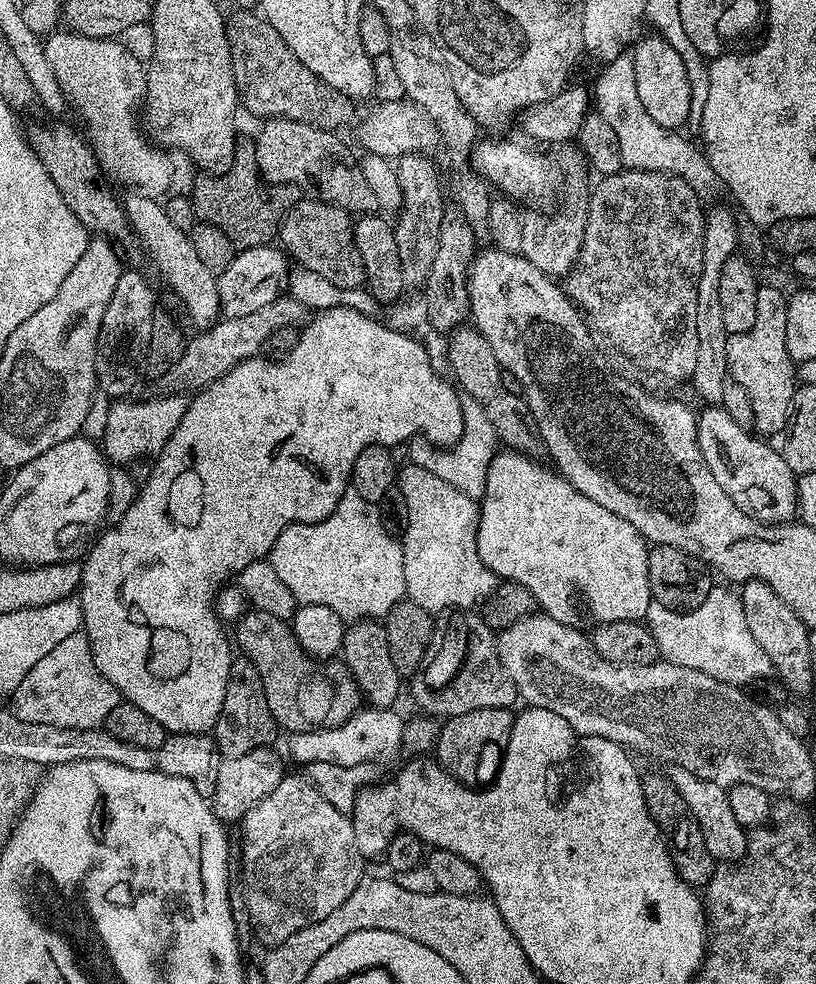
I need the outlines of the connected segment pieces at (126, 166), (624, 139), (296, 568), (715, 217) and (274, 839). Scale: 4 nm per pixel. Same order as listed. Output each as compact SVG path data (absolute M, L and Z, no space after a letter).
M71 30L60 31L53 31L44 40L46 59L49 60L50 66L54 69L54 78L58 78L58 86L62 86L71 107L73 104L76 107L77 114L84 119L85 129L83 128L83 131L86 133L86 139L92 153L95 154L96 160L100 164L100 169L105 176L111 178L117 185L119 185L118 183L129 184L132 187L129 189L135 190L137 193L153 198L163 197L169 191L167 188L171 186L172 175L176 172L171 158L168 157L171 155L147 139L144 139L145 141L139 140L132 133L132 115L135 112L137 115L138 101L143 97L146 87L145 61L140 61L126 45L120 44L124 42L119 39L99 40L89 36L79 36Z
M625 54L609 60L601 68L604 69L596 80L596 92L594 88L594 108L602 118L606 118L606 122L610 122L610 130L614 130L618 138L618 150L622 154L624 168L677 176L685 180L701 198L708 198L718 188L715 170L697 145L695 148L686 137L680 136L684 134L658 126L658 122L646 114L642 102L638 102L638 86L631 55Z
M351 490L342 494L338 506L324 520L313 524L288 524L286 530L278 534L278 542L274 542L266 559L297 602L328 606L345 622L379 621L406 596L403 543L383 524L379 507Z
M728 208L707 209L704 217L704 253L702 254L702 274L698 278L698 302L694 309L694 322L698 325L698 358L694 358L694 374L690 385L708 406L719 405L722 386L729 379L726 362L726 342L729 335L722 323L722 301L718 295L718 282L722 279L722 262L737 255L736 243L740 240L740 228L736 225L737 213Z
M285 775L284 780L278 782L278 786L274 786L274 790L270 790L270 794L266 794L266 798L262 798L262 802L258 802L244 815L239 828L238 843L240 845L240 857L242 858L242 883L250 922L252 923L252 934L255 943L257 945L259 943L264 944L265 949L277 948L279 944L286 942L286 938L290 938L290 934L298 934L298 930L306 930L306 926L310 926L314 922L322 922L322 918L326 918L326 914L338 910L338 906L342 906L342 902L346 902L346 898L350 898L350 894L354 894L354 886L358 886L358 882L363 880L366 875L366 869L364 869L366 857L358 850L358 841L354 839L351 815L347 812L334 810L334 806L330 806L330 802L326 802L326 798L322 798L319 790L303 775Z

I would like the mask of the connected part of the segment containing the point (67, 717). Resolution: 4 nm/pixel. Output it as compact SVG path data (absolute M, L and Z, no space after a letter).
M83 631L70 634L70 638L58 642L58 646L54 646L54 650L50 650L50 654L45 654L35 664L34 670L30 670L26 678L22 678L22 686L18 686L18 690L10 697L11 707L16 716L22 718L22 722L38 722L46 726L62 726L78 730L101 727L106 714L110 714L110 710L114 710L114 706L118 706L121 702L119 690L100 673L98 666L94 666L90 641Z

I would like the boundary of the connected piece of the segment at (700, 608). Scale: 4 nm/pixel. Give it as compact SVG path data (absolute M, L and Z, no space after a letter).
M714 586L702 602L689 612L674 612L671 608L652 603L648 608L646 623L654 642L658 642L661 657L674 666L690 666L690 670L702 670L718 682L737 686L749 686L763 676L772 676L772 660L754 642L746 626L744 607L739 595L728 588Z

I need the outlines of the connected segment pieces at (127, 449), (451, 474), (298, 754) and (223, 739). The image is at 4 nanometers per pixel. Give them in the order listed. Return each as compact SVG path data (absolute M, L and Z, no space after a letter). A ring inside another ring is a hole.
M156 394L153 400L128 400L120 398L109 403L106 414L106 430L102 437L102 451L116 466L130 466L143 456L155 458L166 446L170 434L178 426L182 414L186 414L188 400L180 394Z
M464 396L460 405L464 415L462 438L458 438L458 442L451 448L438 448L423 438L413 439L407 445L407 448L409 447L407 459L413 464L422 466L422 470L430 470L430 474L438 474L438 478L442 478L442 482L450 482L454 490L462 490L462 494L479 501L484 495L488 467L498 451L498 441L494 426L490 426L490 418L486 418L482 406L478 406L474 398Z
M361 707L349 720L333 728L323 728L313 732L294 732L287 737L287 755L297 760L301 766L314 762L334 762L338 766L354 766L355 764L372 764L383 752L401 751L400 743L404 733L405 717L396 713L395 707L373 708Z
M237 655L230 666L230 678L226 678L226 698L222 702L222 710L214 729L220 755L227 758L250 754L250 750L271 745L275 732L278 732L278 725L270 714L266 690L262 686L262 674L258 674L258 666L254 666L254 662L247 656Z

